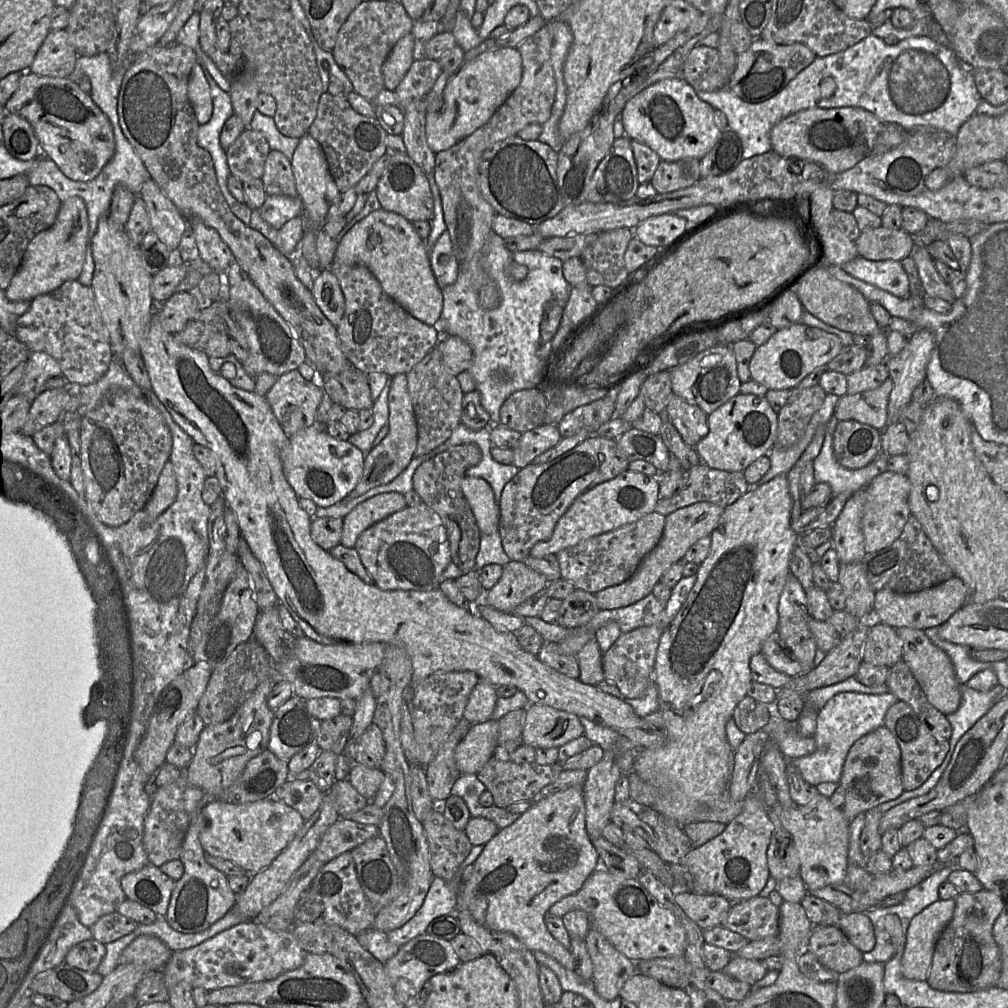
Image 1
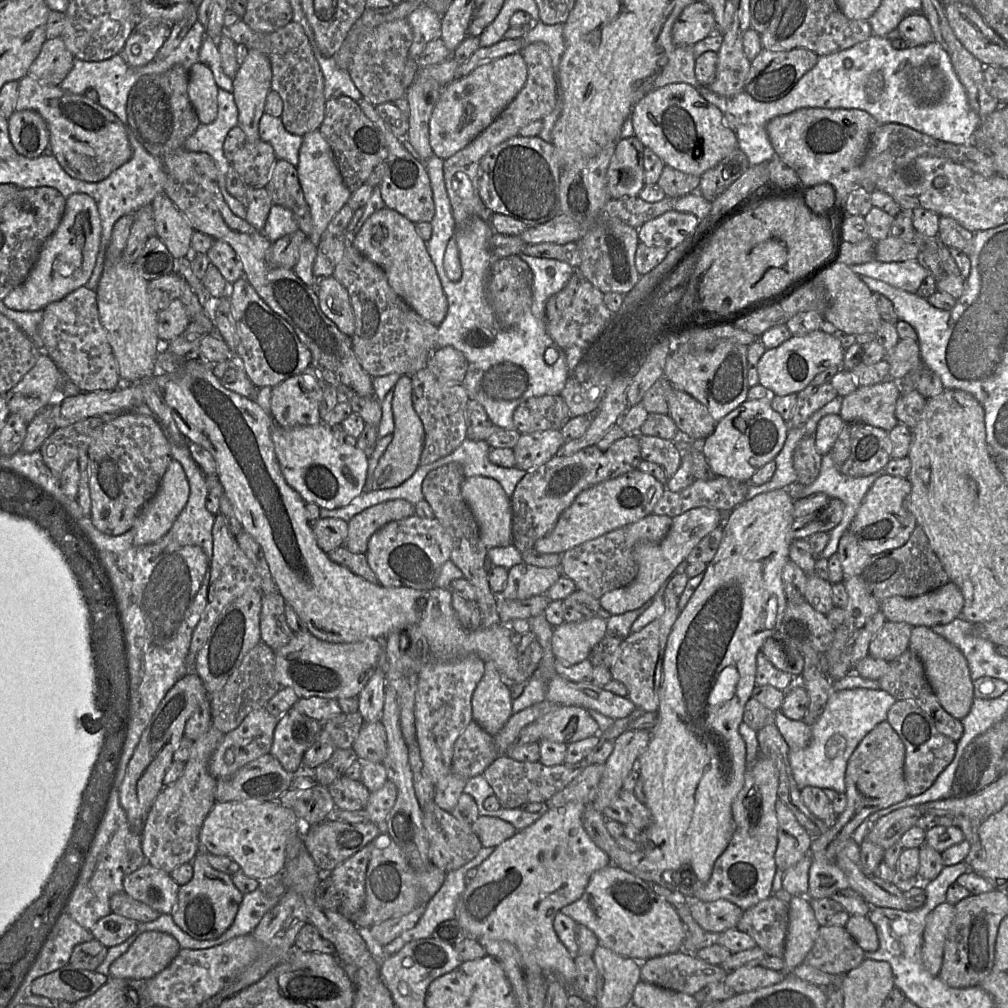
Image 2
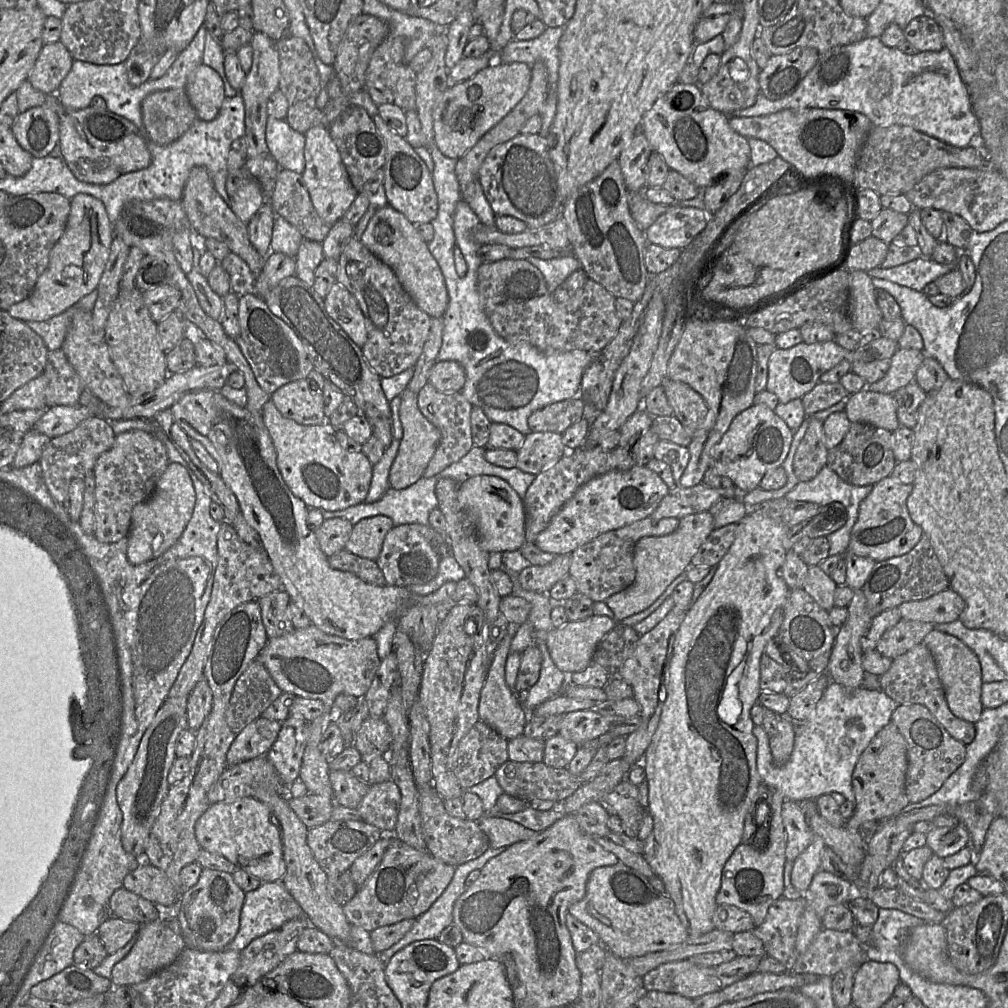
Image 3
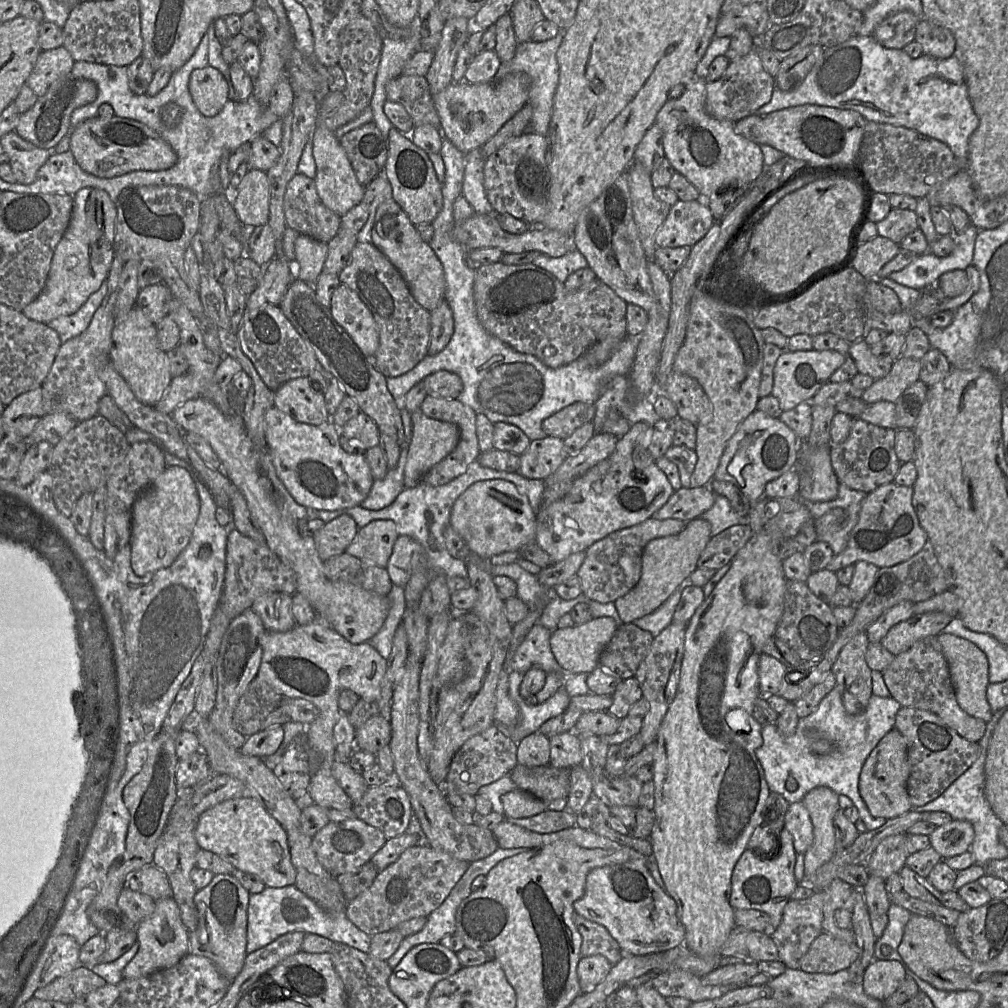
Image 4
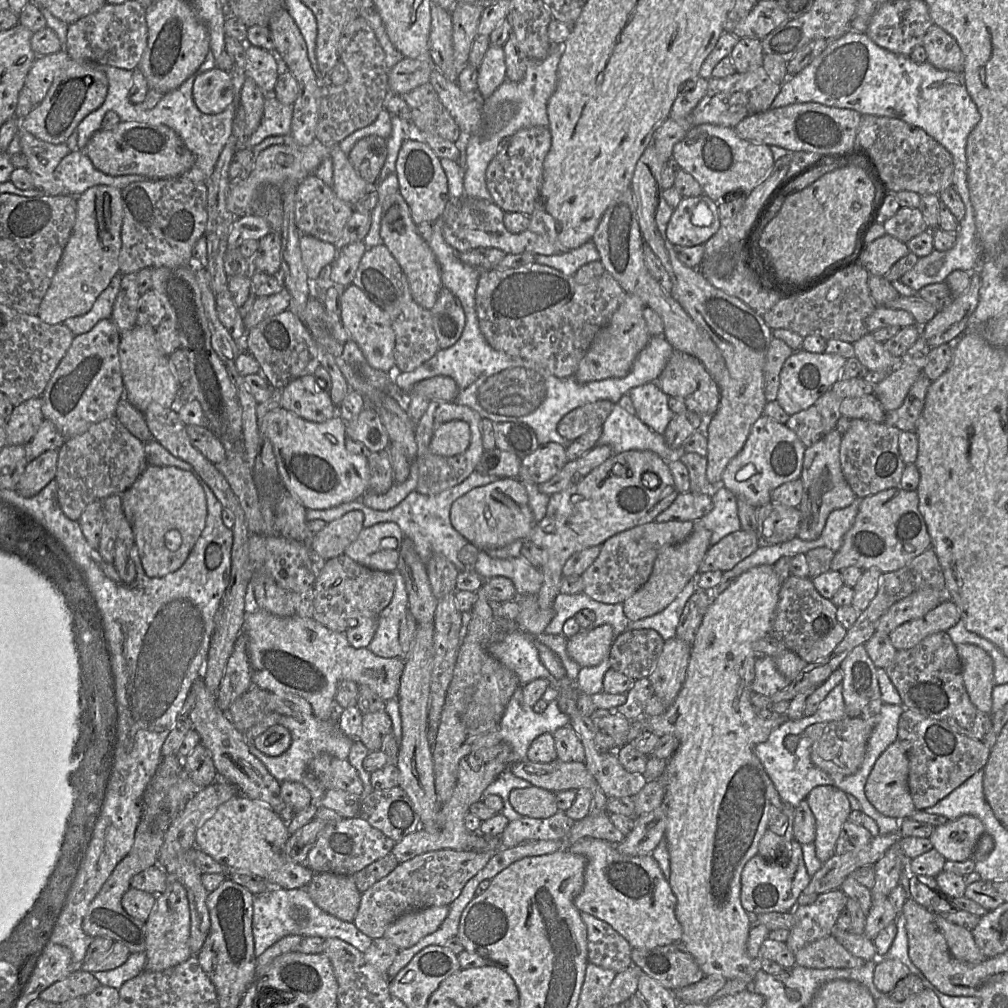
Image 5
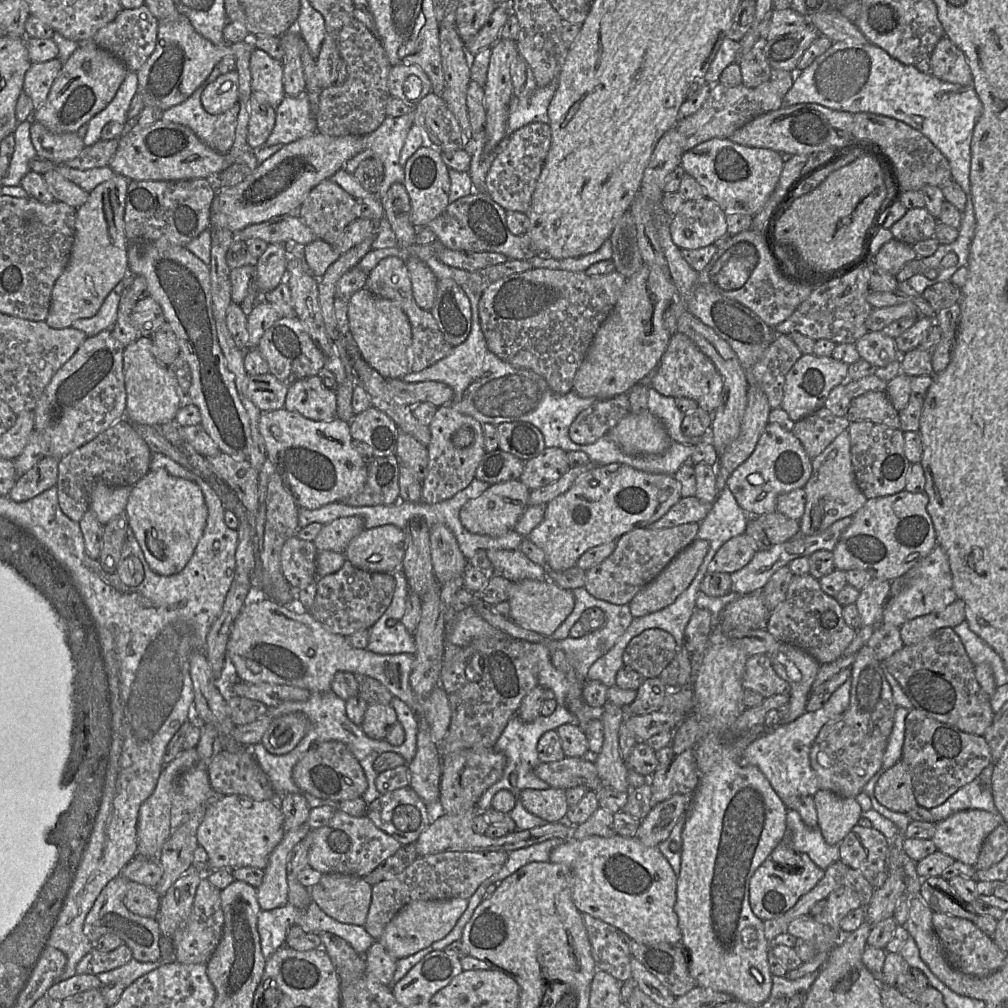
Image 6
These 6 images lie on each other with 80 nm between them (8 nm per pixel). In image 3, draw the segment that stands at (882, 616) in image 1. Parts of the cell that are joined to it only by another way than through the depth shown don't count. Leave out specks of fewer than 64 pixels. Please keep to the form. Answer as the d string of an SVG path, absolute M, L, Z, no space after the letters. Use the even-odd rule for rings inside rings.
M948 587L927 599L902 603L898 609L902 620L943 624L959 619L964 607L961 596Z

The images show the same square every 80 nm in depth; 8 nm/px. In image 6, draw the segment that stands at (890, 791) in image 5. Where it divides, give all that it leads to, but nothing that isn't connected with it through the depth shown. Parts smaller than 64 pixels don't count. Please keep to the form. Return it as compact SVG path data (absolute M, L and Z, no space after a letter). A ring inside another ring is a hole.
M900 760L892 767L880 771L874 786L874 798L891 811L908 814L917 806L908 766Z

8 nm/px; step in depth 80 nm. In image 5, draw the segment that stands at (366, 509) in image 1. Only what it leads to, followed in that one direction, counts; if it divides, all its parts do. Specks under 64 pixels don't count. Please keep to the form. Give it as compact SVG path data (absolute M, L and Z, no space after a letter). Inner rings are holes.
M379 523L363 528L358 538L346 548L345 555L371 570L387 573L399 570L400 550L381 549L381 542L385 538L396 538L399 545L405 539L396 523Z

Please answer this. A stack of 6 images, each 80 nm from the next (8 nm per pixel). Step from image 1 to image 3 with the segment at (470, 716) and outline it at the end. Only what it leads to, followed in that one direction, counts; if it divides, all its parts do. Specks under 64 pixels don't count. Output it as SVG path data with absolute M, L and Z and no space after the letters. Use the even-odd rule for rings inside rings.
M514 627L510 628L510 634L504 637L495 651L488 668L487 677L480 692L478 703L480 721L489 725L493 730L507 740L519 737L523 734L525 724L528 722L528 712L523 708L522 704L517 701L506 682L506 660L511 651L510 645L513 633Z

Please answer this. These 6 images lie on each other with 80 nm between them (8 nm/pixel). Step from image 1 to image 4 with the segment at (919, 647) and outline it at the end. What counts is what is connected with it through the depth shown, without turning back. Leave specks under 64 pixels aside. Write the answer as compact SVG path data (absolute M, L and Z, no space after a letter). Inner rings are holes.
M940 633L936 637L947 661L959 706L970 716L988 722L993 712L986 697L987 686L990 683L987 656L972 642L953 634Z

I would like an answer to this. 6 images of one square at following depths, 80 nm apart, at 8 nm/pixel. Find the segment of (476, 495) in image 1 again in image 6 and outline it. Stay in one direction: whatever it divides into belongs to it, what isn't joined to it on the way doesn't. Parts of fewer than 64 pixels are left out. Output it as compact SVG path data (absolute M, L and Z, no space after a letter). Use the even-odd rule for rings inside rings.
M521 480L490 485L479 497L467 501L460 509L462 526L473 534L502 536L512 530L528 506L530 489Z

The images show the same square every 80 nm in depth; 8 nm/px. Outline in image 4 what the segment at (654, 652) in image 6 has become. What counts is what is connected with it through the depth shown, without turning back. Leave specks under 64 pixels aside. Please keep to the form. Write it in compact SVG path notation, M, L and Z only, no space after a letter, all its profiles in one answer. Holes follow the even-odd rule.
M632 623L618 626L600 654L599 667L621 679L634 677L653 639L650 632Z

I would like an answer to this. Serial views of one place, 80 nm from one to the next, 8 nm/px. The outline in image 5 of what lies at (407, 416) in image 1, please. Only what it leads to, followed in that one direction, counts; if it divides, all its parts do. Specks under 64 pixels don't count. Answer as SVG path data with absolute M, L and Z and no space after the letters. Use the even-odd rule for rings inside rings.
M453 420L440 425L430 442L432 453L441 456L458 455L466 451L471 441L471 430L465 421Z

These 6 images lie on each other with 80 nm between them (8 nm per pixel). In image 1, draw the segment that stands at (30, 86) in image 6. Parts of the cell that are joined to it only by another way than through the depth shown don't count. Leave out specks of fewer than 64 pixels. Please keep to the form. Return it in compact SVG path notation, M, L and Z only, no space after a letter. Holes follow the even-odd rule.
M51 30L37 51L29 71L40 76L69 77L77 58L67 30Z

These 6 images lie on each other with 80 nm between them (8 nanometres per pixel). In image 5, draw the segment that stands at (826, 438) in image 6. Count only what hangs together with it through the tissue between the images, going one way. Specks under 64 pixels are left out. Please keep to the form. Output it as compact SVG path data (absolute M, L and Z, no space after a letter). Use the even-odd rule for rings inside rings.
M815 406L790 416L785 426L797 435L805 447L810 447L825 435L822 418Z

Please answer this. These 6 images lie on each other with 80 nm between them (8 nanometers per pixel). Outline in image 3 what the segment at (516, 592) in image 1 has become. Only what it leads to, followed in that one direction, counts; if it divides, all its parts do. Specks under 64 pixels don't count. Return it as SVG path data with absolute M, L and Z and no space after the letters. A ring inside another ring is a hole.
M558 555L545 566L531 565L518 573L518 581L525 590L548 593L561 579L569 576L571 555Z

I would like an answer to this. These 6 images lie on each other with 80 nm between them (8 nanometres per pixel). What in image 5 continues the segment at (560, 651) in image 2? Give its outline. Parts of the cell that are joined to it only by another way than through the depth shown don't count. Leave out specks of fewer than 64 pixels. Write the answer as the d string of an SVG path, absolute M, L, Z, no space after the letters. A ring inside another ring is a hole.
M604 624L592 629L581 629L568 638L566 651L581 668L593 667L608 656L613 641L612 626Z

